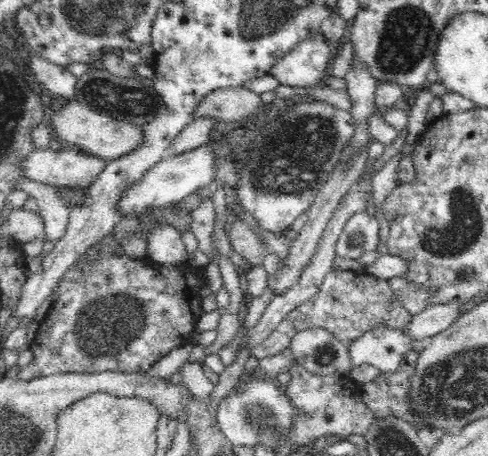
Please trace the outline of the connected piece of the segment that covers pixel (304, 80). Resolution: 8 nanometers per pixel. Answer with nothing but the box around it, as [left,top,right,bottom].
[270,33,331,88]

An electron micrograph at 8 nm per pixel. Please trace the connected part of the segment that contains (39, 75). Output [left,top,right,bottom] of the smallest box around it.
[30,53,78,98]

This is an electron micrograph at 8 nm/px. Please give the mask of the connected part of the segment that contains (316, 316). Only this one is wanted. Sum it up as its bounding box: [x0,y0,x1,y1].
[251,269,412,360]

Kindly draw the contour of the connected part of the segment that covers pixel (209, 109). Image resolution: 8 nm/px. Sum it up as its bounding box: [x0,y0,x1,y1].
[194,88,260,122]

